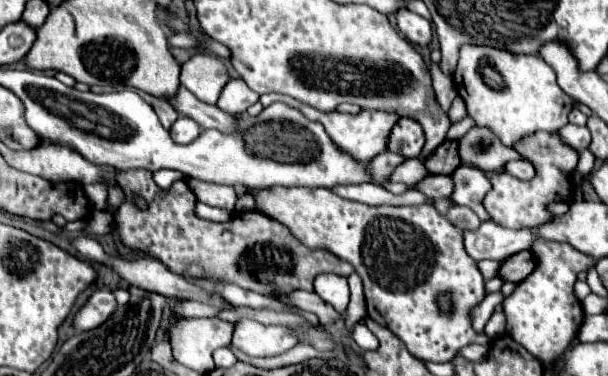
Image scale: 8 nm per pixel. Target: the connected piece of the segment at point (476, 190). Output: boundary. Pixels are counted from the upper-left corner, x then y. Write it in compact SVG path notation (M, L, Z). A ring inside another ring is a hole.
M461 165L453 173L453 179L455 179L455 191L451 195L453 203L471 207L479 215L479 219L483 219L483 221L491 219L489 213L483 207L483 199L485 199L487 191L491 189L491 183L483 175L483 171L475 169L475 167Z

